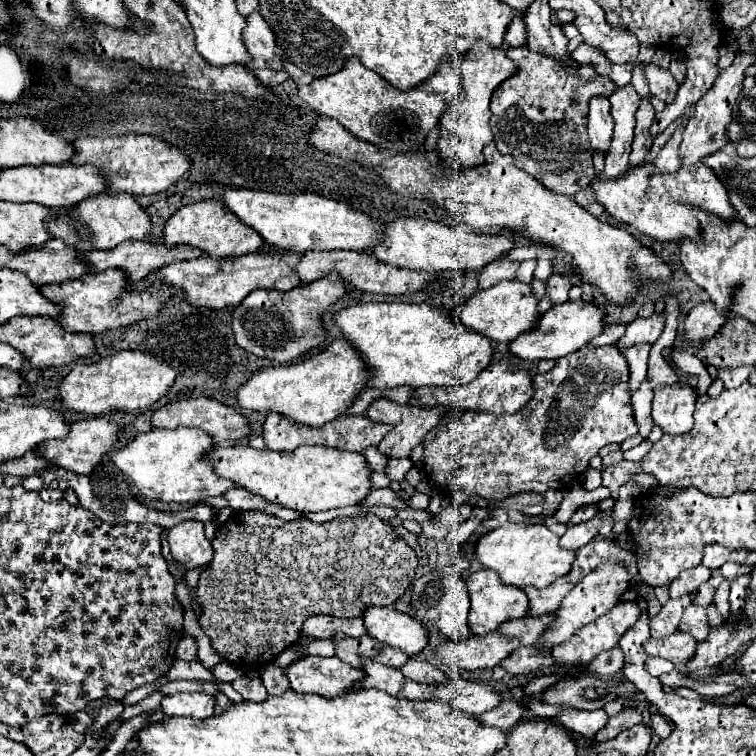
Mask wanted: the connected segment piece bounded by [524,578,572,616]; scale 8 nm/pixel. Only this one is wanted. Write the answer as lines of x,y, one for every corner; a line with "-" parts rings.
556,580
552,582
550,586
546,588
526,588
526,596
528,596
528,602
530,602
530,608
528,608
528,616
544,616
544,614
552,614
562,598
572,590
572,584
566,582
566,580

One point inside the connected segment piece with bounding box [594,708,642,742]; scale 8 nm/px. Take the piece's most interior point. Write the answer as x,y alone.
620,722

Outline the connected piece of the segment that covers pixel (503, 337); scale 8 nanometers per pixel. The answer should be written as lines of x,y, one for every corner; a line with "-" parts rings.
502,280
500,284
478,290
474,296
470,296
470,300
456,310
456,316
468,330
480,332
494,342
510,342
520,336
520,332
526,332
528,328
532,328
532,324
536,324
536,320
540,318
536,304
538,300
532,296
528,284
518,280

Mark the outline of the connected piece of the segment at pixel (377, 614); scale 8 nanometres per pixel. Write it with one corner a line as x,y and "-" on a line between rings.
368,606
362,620
370,636
408,656
420,654
428,644
426,628
404,612
386,606

